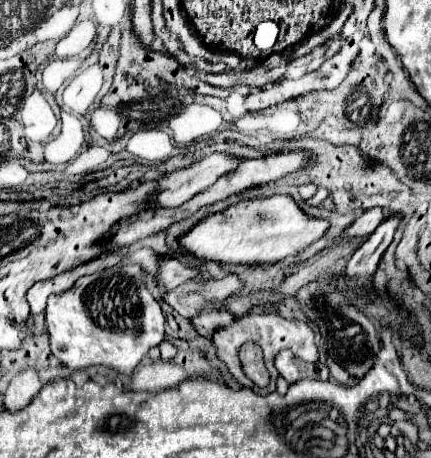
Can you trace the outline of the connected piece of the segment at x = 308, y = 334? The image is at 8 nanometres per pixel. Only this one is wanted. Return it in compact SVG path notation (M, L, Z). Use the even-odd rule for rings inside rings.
M248 313L244 315L240 321L236 321L234 325L230 327L222 327L214 333L214 345L216 345L216 351L218 351L218 357L228 365L230 373L236 377L238 383L242 383L244 387L256 391L258 395L268 395L276 389L276 380L279 376L276 367L274 367L274 357L278 355L278 351L282 349L290 349L296 357L300 357L302 361L310 361L310 363L316 363L318 361L318 347L314 343L314 331L312 327L306 323L306 321L300 321L300 319L286 319L282 315L276 315L276 313ZM244 343L256 343L262 353L264 353L264 363L266 363L266 369L270 374L270 382L264 389L256 387L248 377L246 373L242 371L242 363L240 363L240 357L238 357L238 351Z

